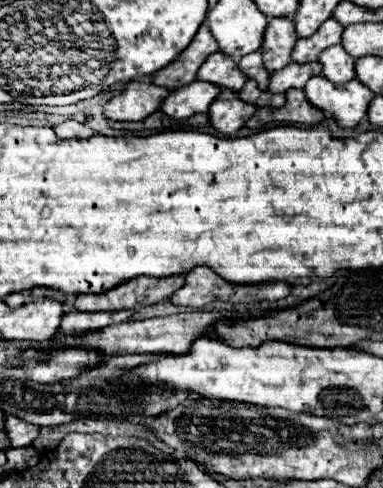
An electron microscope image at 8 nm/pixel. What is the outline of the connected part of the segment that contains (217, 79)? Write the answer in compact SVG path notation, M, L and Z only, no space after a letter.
M219 52L211 54L201 64L201 68L197 72L197 80L211 82L211 84L217 84L219 88L227 88L233 92L239 92L243 88L243 84L247 82L247 78L243 78L243 72L237 70L237 64Z

